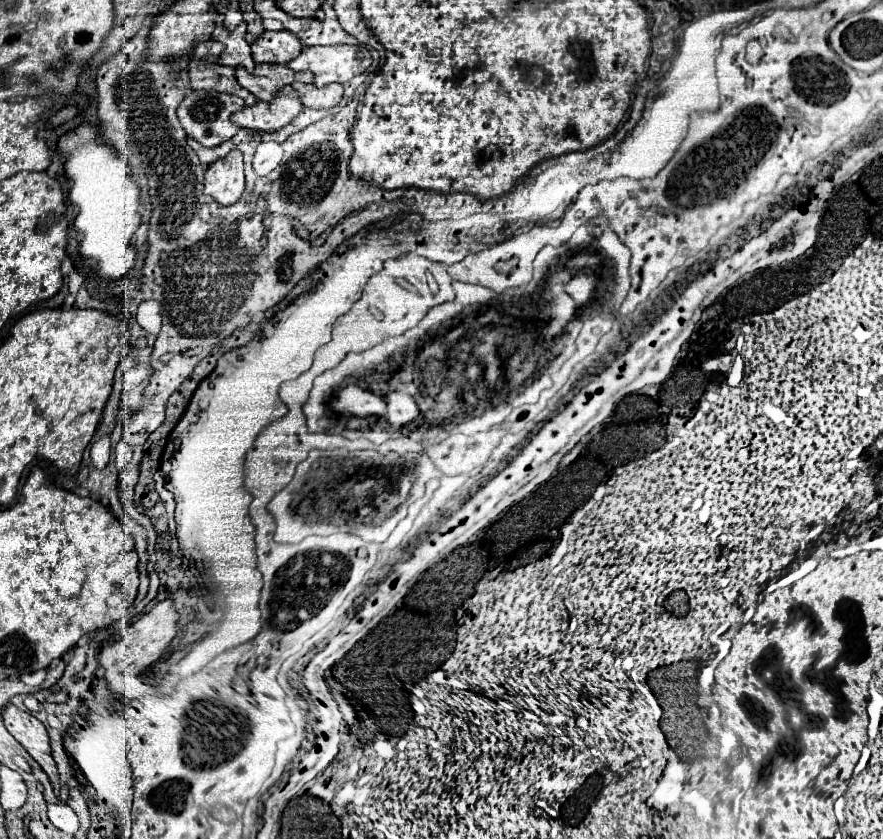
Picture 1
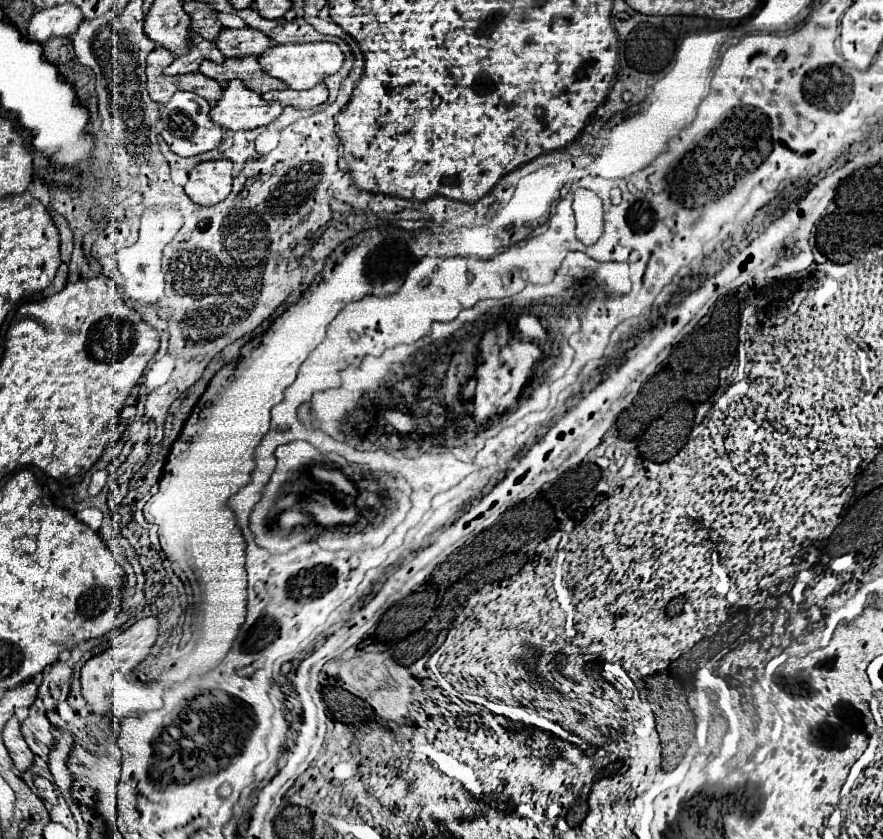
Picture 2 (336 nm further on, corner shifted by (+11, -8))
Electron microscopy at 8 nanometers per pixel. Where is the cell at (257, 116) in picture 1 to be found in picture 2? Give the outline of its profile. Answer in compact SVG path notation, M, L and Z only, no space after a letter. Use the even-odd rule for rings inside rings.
M230 80L222 96L210 110L210 118L226 130L254 130L274 122L282 114L278 102L266 102L242 86L242 80Z

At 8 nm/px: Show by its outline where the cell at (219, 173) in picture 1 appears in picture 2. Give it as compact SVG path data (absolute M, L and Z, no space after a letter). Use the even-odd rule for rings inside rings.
M226 158L200 162L188 174L184 190L200 206L222 202L232 190L232 162Z

